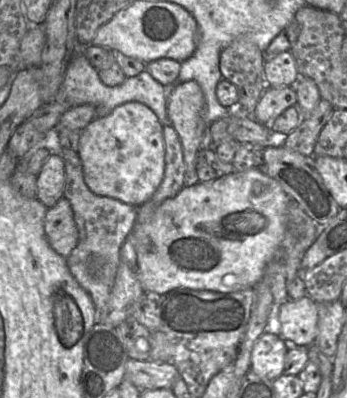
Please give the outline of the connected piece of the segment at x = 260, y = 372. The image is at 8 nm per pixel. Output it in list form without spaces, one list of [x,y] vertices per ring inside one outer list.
[[[265,331],[253,346],[250,370],[260,377],[275,380],[283,374],[288,349],[289,343],[281,336]]]

